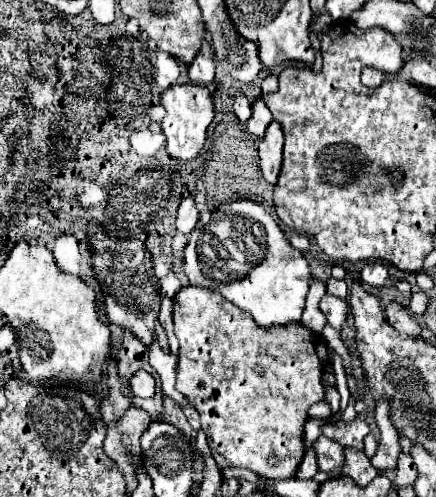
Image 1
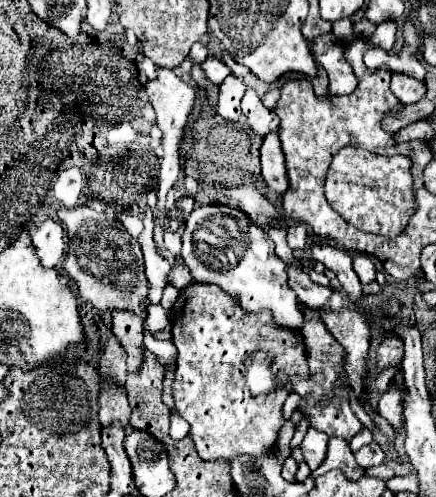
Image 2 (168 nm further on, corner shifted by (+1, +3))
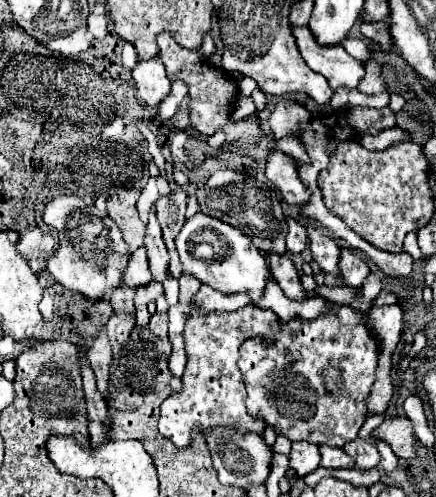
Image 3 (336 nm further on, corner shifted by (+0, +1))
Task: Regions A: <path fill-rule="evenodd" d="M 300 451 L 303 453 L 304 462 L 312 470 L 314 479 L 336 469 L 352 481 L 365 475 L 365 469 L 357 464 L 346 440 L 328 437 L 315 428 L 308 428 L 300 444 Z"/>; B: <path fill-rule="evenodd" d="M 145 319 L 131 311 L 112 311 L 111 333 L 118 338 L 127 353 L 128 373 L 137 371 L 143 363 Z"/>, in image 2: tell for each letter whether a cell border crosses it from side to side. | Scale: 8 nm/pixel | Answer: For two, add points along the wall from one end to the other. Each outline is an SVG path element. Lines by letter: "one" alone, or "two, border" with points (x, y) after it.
A: two, border (329, 437), (325, 457), (312, 471)
B: one

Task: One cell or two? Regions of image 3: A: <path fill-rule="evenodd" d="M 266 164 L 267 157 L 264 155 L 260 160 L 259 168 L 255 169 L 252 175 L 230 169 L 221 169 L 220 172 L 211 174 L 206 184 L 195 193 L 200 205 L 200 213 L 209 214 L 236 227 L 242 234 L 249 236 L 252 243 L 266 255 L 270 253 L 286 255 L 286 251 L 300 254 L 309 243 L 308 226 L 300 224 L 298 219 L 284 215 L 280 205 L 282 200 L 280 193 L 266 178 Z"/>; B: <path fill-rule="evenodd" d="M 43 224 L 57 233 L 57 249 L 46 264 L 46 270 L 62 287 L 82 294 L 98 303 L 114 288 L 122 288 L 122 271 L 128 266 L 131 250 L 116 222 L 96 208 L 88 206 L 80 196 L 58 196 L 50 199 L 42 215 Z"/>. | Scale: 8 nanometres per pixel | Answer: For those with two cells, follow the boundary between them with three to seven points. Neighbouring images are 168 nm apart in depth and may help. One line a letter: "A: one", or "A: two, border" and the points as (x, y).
A: two, border (287, 217), (287, 234), (285, 236), (287, 250)
B: one

